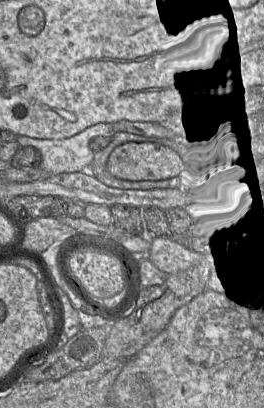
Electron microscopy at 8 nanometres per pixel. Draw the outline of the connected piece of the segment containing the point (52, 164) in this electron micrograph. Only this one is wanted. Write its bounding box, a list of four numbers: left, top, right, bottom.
[18,123,115,176]

